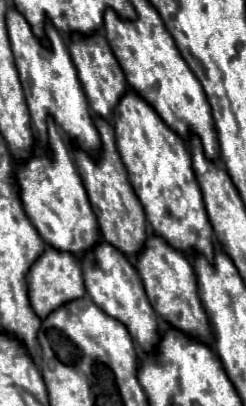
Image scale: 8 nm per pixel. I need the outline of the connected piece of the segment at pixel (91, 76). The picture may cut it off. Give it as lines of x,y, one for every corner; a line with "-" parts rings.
96,33
92,37
78,37
74,35
68,43
70,47
70,53
72,53
72,61
76,65
76,71
78,71
78,77
80,77
80,83
84,87
84,93
88,97
88,103
90,103
90,109
102,117
102,119
112,119
112,113
114,113
114,107
120,103
120,99
128,93
128,83
126,83
126,77
124,77
124,71
120,69
106,37
102,33

